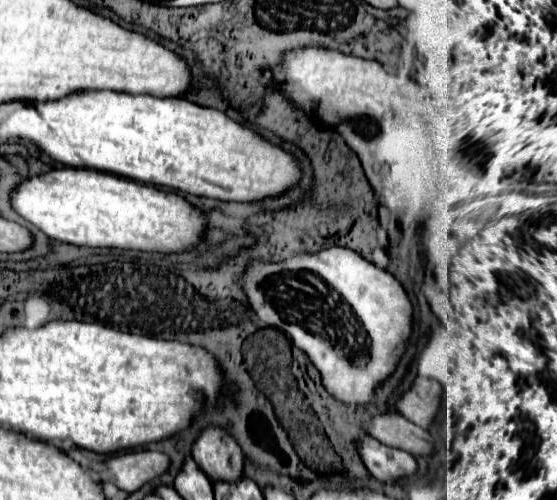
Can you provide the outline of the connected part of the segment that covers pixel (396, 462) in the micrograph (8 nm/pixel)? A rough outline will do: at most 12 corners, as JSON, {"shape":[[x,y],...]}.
{"shape":[[375,438],[361,444],[361,456],[379,482],[397,482],[417,472],[411,454]]}

